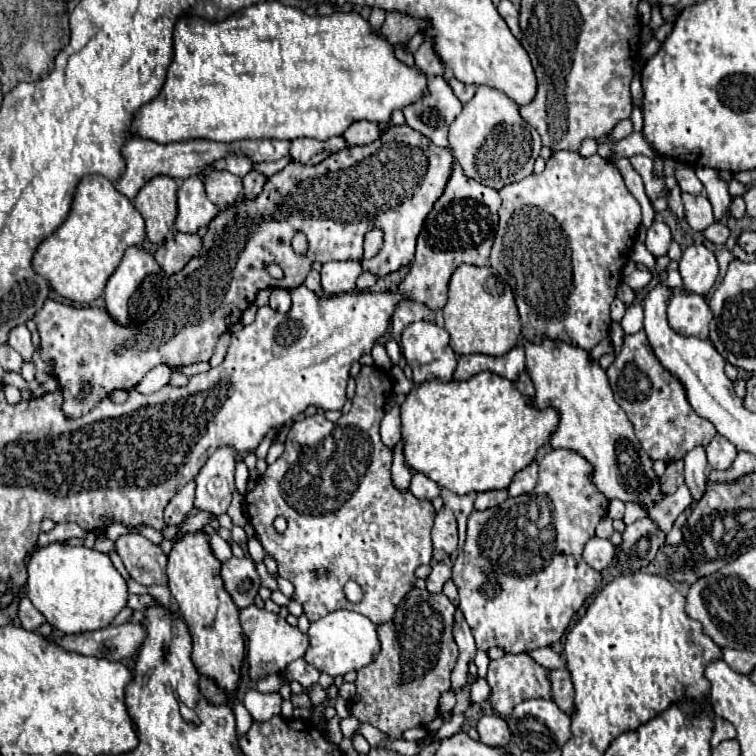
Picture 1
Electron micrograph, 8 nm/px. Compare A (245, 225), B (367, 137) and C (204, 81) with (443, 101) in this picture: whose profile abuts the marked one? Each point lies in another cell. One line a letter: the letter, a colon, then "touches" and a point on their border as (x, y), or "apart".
A: touches (426, 136)
B: apart
C: touches (421, 97)

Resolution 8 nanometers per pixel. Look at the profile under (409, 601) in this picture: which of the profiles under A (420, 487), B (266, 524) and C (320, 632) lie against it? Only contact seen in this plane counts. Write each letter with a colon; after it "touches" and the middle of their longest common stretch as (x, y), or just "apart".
A: apart
B: touches (396, 608)
C: touches (376, 654)

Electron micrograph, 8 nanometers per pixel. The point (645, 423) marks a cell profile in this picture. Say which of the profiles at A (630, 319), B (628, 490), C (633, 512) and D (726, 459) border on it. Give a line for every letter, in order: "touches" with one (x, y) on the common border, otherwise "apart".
A: touches (635, 333)
B: touches (627, 418)
C: apart
D: touches (710, 440)

